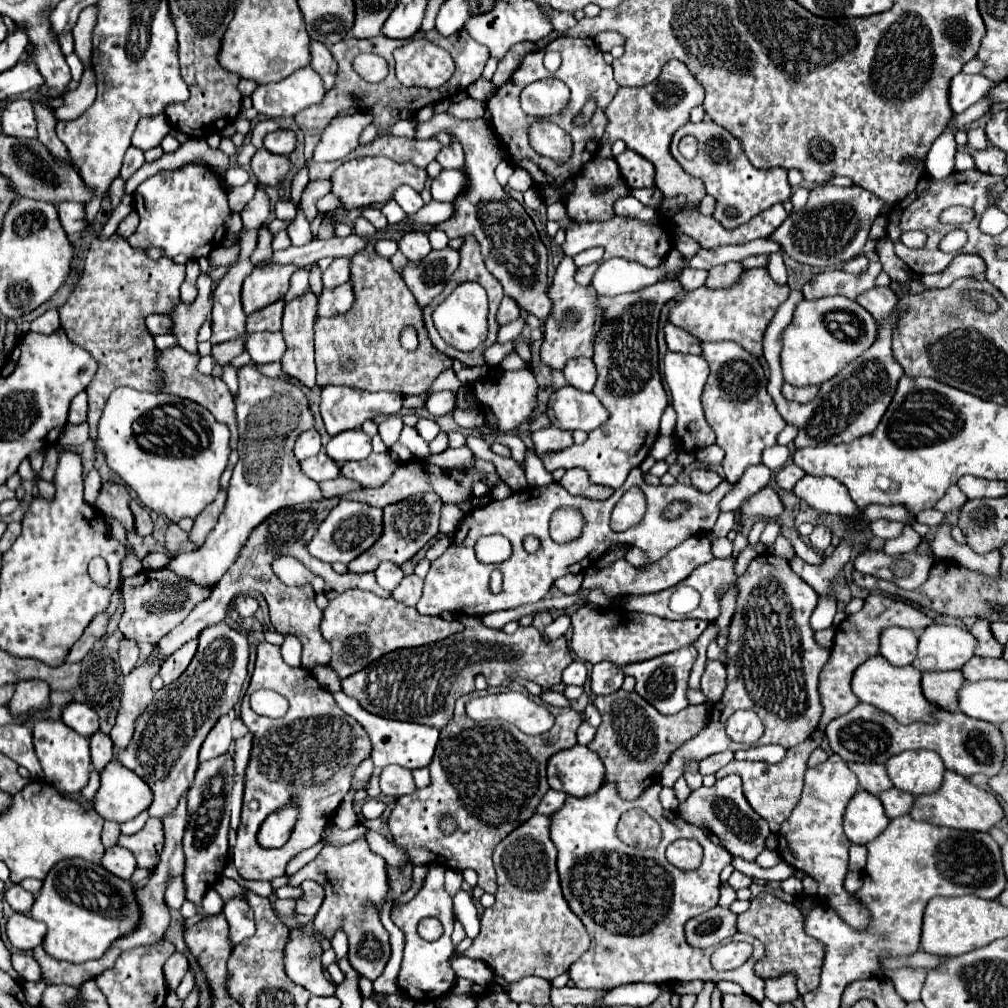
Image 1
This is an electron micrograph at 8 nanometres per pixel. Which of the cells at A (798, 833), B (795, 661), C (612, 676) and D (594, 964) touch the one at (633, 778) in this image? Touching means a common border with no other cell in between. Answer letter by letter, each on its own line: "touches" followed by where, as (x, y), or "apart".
A: apart
B: touches (685, 742)
C: touches (608, 694)
D: touches (626, 799)

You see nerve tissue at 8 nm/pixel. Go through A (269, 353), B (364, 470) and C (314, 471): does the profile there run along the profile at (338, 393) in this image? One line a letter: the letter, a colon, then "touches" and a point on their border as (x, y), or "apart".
A: apart
B: apart
C: apart

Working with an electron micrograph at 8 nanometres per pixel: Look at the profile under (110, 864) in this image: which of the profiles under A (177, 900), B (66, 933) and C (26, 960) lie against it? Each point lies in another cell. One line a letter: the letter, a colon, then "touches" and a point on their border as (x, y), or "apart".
A: apart
B: touches (112, 873)
C: apart

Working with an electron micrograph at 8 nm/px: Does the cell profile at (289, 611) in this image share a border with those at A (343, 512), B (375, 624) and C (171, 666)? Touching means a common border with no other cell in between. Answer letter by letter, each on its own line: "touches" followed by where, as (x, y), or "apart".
A: touches (315, 533)
B: touches (361, 589)
C: touches (178, 647)

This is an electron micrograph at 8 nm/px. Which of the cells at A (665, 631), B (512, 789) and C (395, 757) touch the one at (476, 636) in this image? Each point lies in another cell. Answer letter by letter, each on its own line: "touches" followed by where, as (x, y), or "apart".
A: touches (570, 650)
B: touches (453, 712)
C: touches (386, 717)

